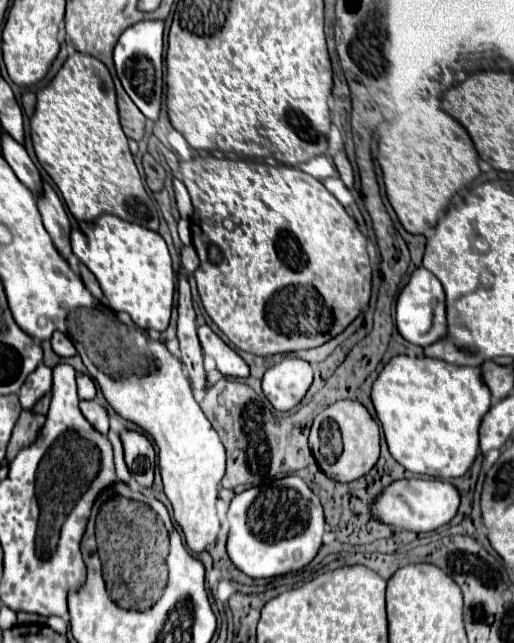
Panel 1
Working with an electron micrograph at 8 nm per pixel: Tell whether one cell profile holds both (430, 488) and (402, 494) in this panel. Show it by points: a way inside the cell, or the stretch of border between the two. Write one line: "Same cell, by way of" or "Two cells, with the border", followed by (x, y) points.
Same cell, by way of (416, 486)

